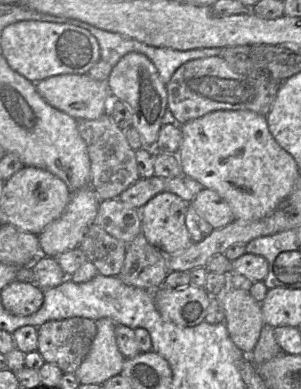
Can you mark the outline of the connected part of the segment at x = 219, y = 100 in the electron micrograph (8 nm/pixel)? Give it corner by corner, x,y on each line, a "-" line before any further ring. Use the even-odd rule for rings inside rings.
220,56
190,60
181,65
166,84
168,109
178,125
218,110
249,110
266,116
281,84
271,79
255,79
239,74

